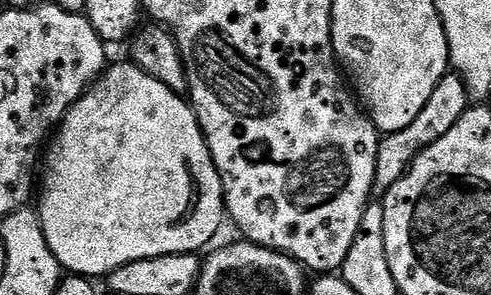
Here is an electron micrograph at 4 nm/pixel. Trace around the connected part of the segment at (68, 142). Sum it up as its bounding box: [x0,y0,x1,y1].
[38,61,226,277]

